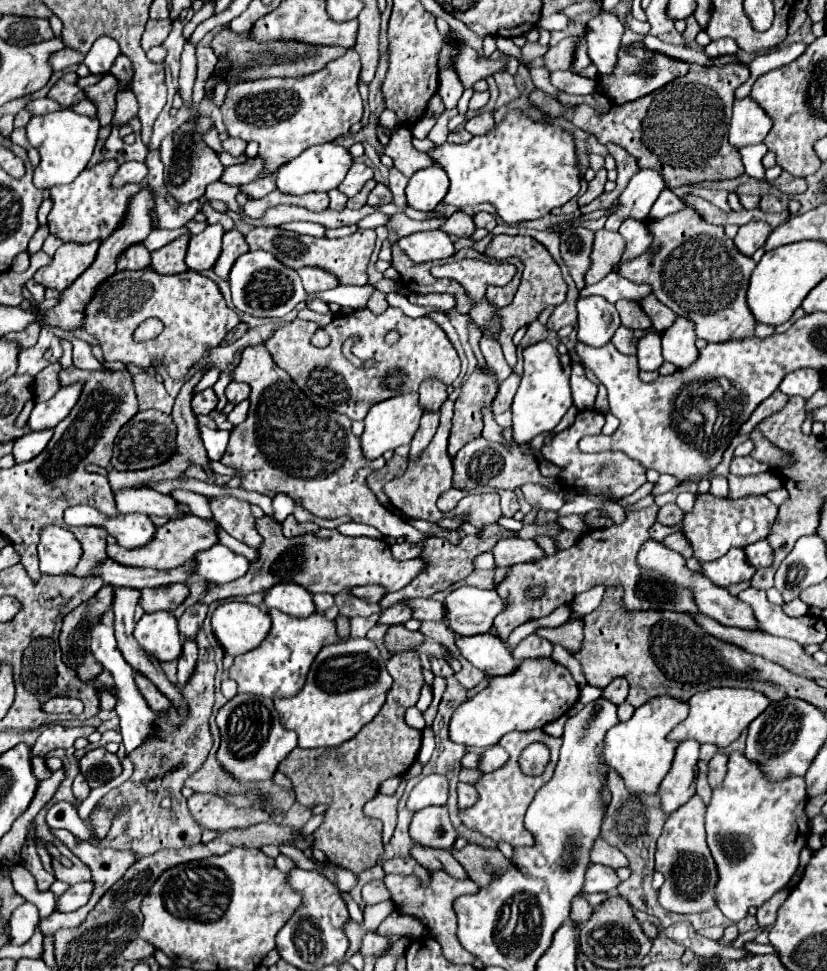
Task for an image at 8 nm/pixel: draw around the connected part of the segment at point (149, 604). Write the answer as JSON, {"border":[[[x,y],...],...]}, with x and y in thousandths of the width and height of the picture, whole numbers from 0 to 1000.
{"border":[[[203,601],[193,606],[174,606],[169,624],[177,630],[191,630],[191,628],[213,628],[225,616],[230,608],[225,601]]]}

